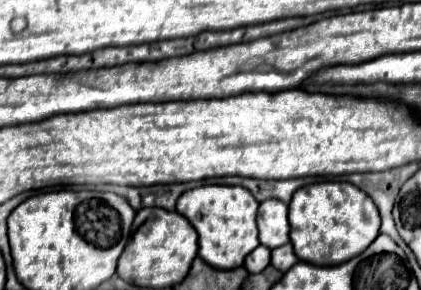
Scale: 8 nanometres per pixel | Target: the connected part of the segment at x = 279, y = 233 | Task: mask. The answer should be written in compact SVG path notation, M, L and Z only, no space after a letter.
M267 199L259 205L257 215L259 241L261 245L275 249L283 243L289 243L289 221L287 221L287 205L279 199Z

